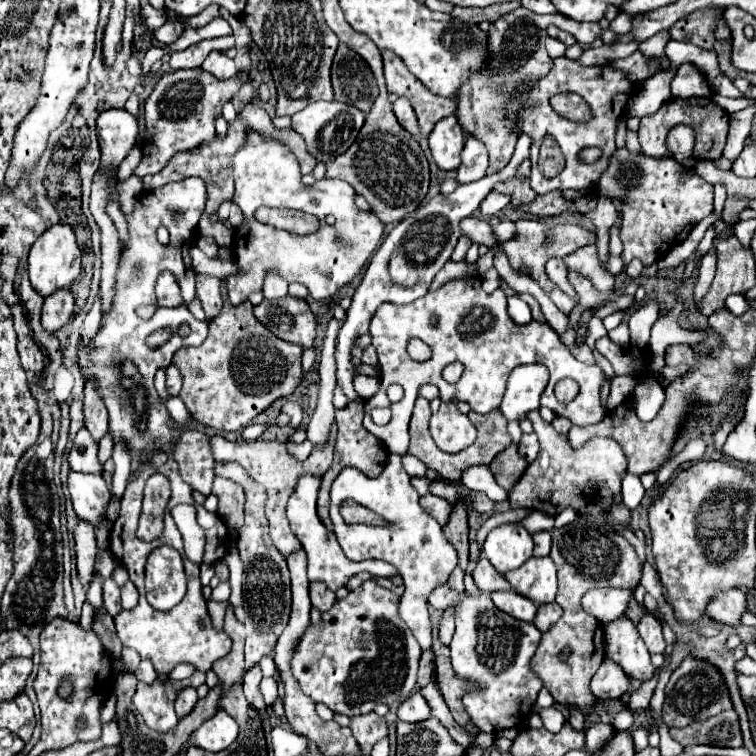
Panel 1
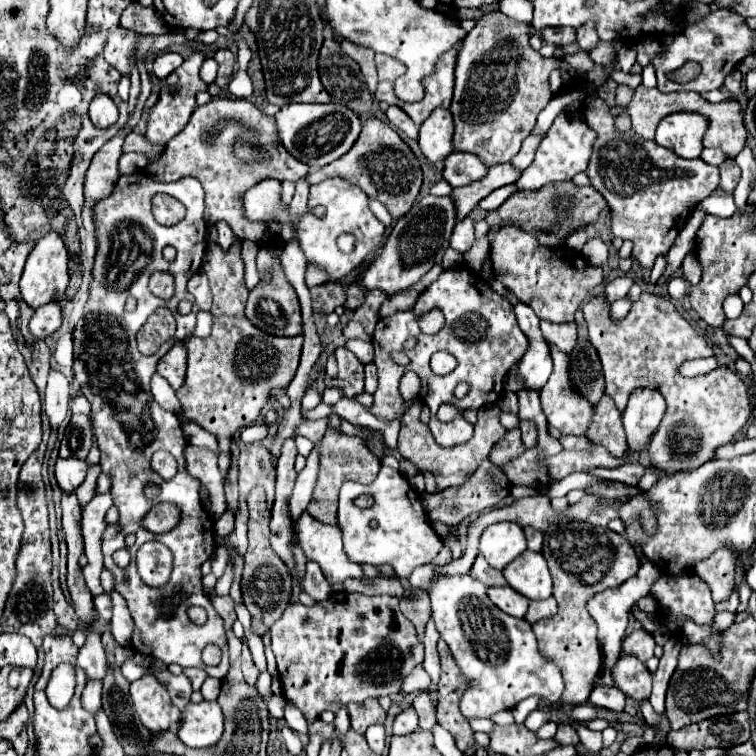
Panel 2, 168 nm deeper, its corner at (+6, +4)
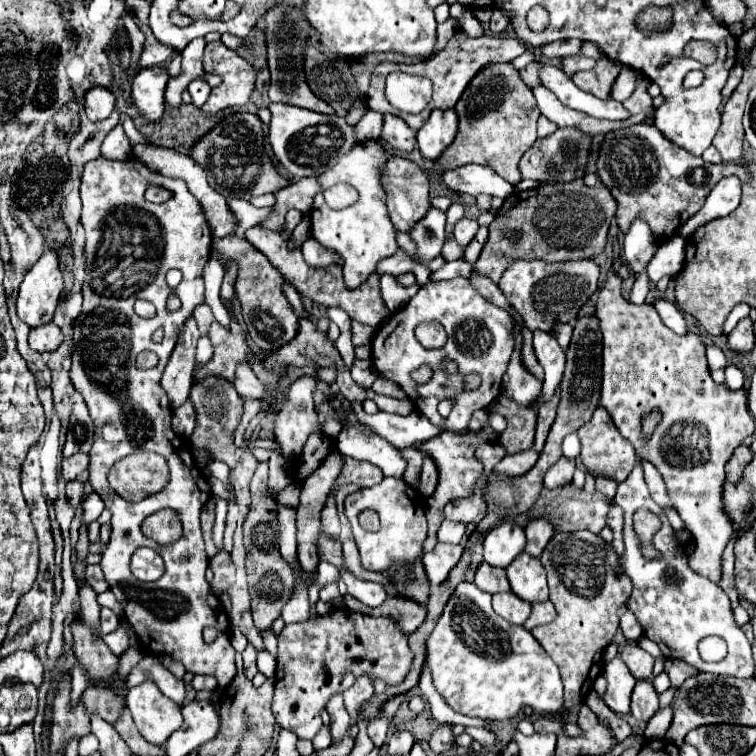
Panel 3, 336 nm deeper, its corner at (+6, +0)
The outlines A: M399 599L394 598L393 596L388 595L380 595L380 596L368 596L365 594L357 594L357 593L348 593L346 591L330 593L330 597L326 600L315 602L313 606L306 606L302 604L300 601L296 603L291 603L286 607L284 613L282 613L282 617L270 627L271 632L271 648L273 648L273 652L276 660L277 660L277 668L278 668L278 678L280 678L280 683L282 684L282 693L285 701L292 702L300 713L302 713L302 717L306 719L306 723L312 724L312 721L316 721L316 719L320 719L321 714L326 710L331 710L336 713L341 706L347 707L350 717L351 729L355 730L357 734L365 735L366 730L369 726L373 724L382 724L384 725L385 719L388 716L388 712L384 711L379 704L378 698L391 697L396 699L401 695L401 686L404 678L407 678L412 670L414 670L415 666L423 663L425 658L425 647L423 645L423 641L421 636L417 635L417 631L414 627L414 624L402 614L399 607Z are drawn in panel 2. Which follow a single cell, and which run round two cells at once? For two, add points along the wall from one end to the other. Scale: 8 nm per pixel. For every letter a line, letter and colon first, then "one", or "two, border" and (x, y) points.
A: two, border (376, 699), (370, 697), (358, 704), (350, 702), (347, 706)

